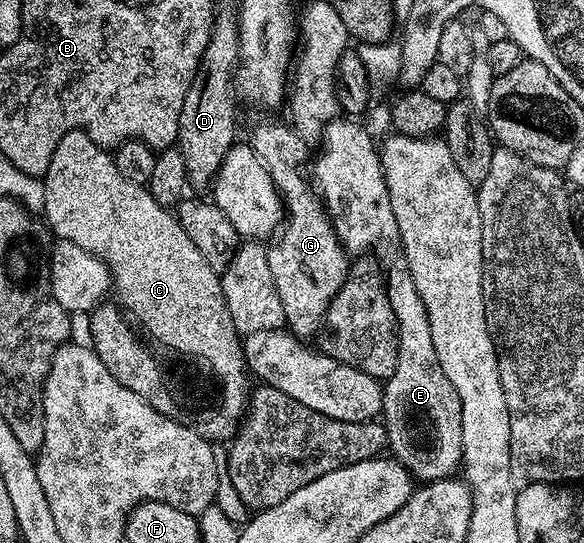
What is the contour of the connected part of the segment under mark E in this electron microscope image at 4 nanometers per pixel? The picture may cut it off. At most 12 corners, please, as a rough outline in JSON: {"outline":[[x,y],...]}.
{"outline":[[340,116],[310,174],[336,238],[381,246],[398,364],[391,457],[421,483],[464,461],[462,404],[398,249],[377,143]]}

